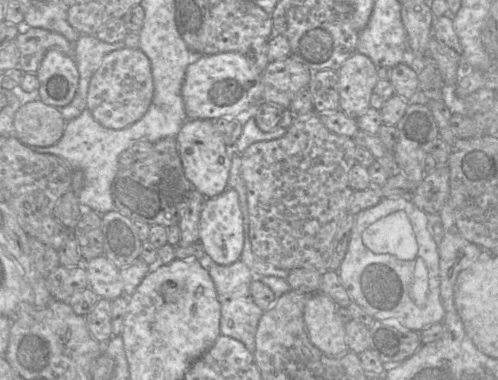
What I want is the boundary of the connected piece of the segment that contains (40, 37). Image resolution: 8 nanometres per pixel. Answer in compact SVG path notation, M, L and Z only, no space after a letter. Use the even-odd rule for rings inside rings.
M22 28L15 39L19 49L18 68L23 73L37 73L49 50L59 50L74 57L74 45L61 34L42 28Z

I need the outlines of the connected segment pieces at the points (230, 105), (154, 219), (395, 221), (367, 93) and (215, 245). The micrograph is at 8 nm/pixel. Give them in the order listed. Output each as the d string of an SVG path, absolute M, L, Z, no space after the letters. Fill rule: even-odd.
M225 52L215 55L193 53L193 59L186 69L181 89L188 120L237 117L251 105L260 103L262 100L262 74L250 64L245 55L237 52Z
M176 137L156 141L146 159L135 161L128 168L120 168L111 186L117 211L131 221L139 220L150 226L160 225L166 228L179 224L193 190L192 183L184 174Z
M405 211L384 216L366 228L364 245L375 254L391 254L400 260L417 258L418 243Z
M356 52L338 70L340 109L349 118L357 120L370 107L371 94L379 80L377 69L370 58Z
M227 188L222 194L208 198L203 206L199 222L199 242L208 257L219 265L231 265L240 260L244 246L243 215L239 204L239 195L233 188Z

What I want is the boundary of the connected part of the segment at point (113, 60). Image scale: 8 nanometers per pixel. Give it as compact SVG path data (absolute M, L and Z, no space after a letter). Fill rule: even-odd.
M126 46L107 54L88 89L87 108L102 126L109 129L124 129L147 112L154 94L154 82L149 58L141 49L130 49Z

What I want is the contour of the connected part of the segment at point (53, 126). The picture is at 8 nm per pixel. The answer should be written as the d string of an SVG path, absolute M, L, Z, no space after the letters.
M40 100L22 105L14 117L16 135L29 147L55 145L62 138L66 123L60 109Z

